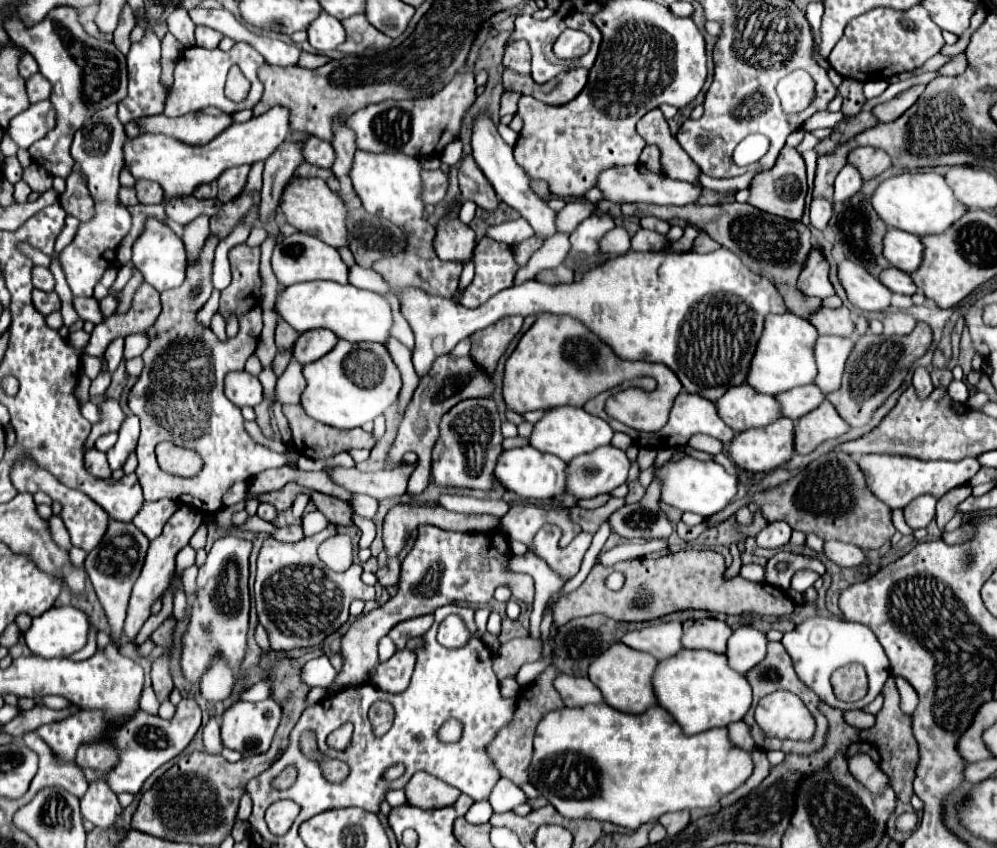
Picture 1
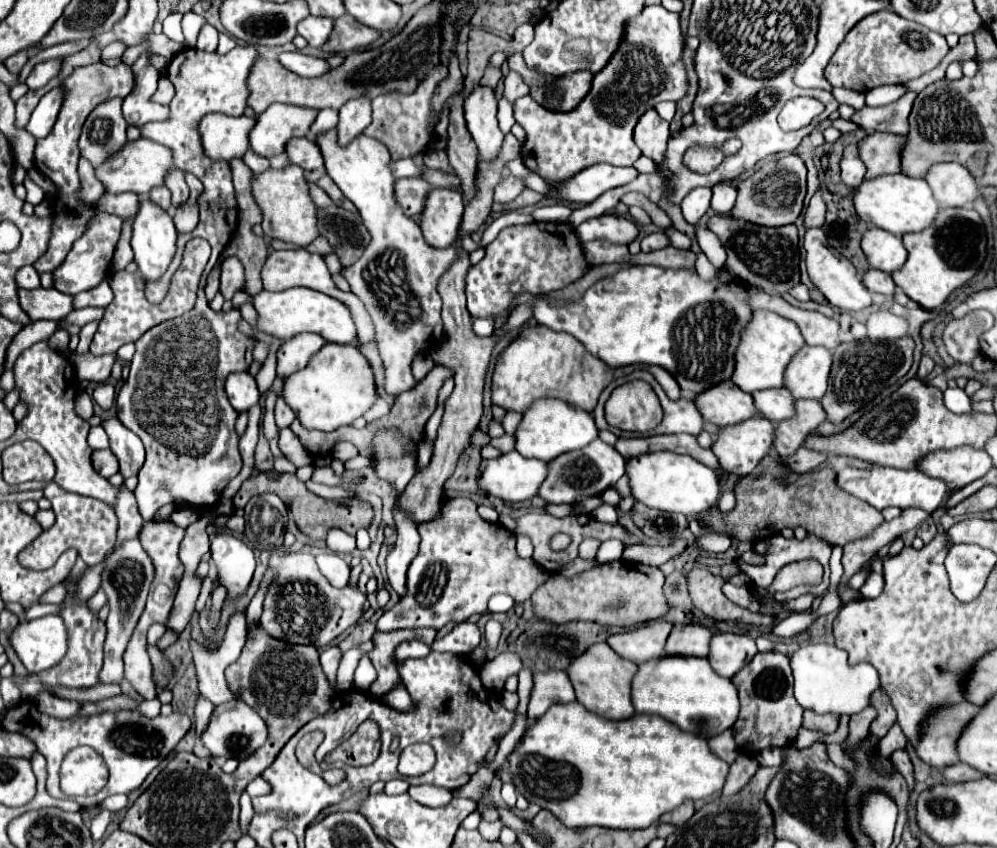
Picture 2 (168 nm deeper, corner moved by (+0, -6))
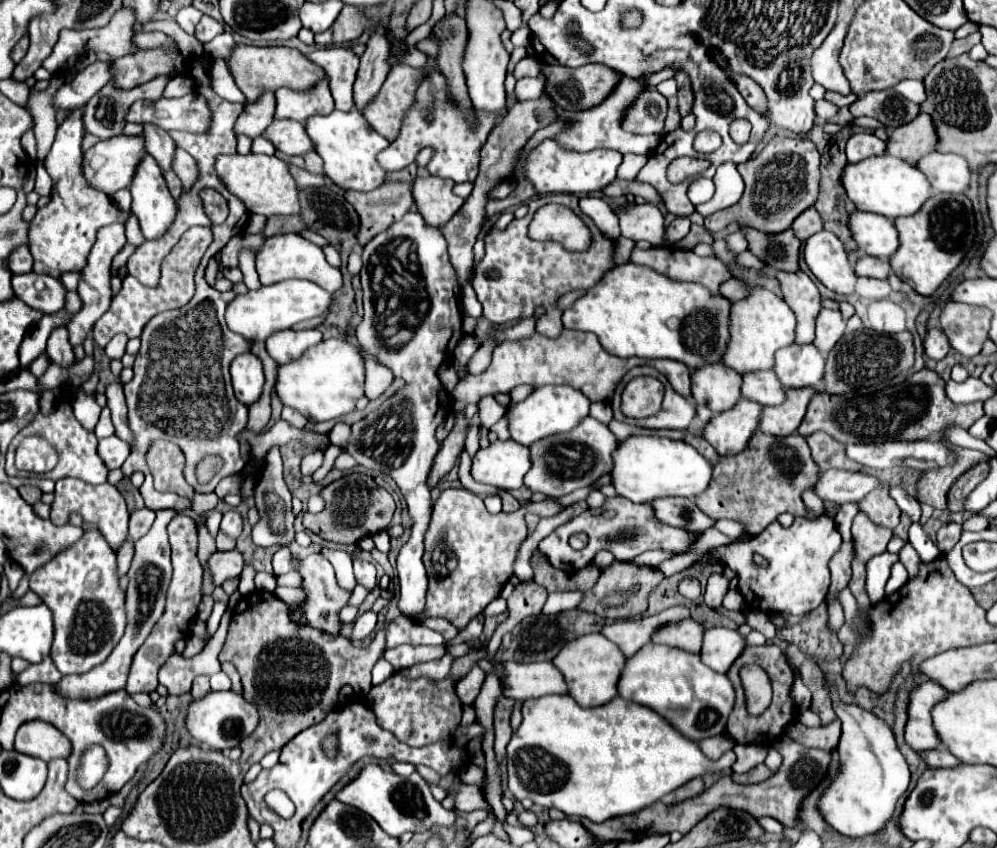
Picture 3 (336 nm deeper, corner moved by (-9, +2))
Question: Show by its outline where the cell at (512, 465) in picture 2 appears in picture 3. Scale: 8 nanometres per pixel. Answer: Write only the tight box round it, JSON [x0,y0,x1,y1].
[472,441,530,489]

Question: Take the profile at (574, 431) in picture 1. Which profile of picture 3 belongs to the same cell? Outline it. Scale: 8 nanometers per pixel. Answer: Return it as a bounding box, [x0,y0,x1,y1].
[508,385,590,447]

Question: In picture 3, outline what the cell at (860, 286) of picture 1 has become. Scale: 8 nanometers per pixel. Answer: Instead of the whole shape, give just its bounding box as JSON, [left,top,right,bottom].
[804,231,856,295]

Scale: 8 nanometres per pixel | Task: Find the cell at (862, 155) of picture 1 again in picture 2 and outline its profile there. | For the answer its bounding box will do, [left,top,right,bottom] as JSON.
[859,133,903,179]

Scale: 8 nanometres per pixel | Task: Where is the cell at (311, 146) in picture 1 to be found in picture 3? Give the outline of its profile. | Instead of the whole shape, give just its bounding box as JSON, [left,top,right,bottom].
[266,119,314,155]

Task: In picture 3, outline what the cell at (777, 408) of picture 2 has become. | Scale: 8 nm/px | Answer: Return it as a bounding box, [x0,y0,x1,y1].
[742,371,786,405]

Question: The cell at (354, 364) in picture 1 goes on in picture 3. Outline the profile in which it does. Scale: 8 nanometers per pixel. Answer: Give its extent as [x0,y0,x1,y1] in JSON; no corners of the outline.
[276,339,364,421]

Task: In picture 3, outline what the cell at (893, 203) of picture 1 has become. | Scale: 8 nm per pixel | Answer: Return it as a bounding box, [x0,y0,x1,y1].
[844,155,932,221]

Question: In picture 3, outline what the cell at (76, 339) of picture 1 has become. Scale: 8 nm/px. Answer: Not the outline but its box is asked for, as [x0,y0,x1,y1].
[104,335,128,359]

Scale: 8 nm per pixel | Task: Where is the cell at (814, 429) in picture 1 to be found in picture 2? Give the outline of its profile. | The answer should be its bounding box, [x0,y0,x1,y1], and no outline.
[775,399,825,457]

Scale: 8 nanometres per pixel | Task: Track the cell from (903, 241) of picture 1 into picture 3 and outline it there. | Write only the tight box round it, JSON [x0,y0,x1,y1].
[850,211,900,259]

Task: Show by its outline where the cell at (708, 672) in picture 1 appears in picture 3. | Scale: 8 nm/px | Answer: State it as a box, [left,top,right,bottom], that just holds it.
[620,643,736,741]

